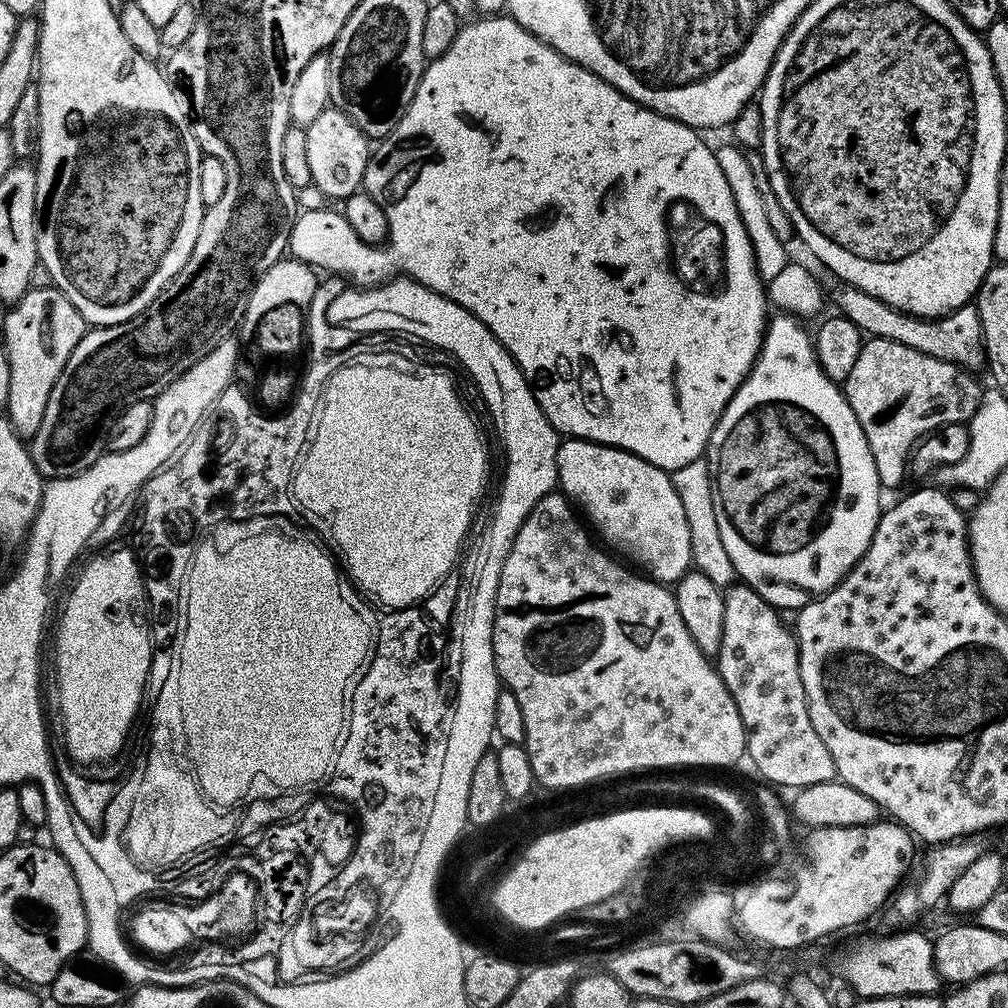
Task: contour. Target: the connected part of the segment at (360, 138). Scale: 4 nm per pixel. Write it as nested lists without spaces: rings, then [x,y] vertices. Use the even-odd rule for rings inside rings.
[[[333,107],[323,111],[314,122],[307,125],[305,132],[313,187],[330,198],[348,199],[363,183],[370,155],[369,139],[344,112]]]

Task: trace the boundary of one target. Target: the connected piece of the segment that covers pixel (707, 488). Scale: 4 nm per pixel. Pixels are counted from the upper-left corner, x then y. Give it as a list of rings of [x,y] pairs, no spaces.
[[[707,459],[686,462],[686,466],[671,473],[671,478],[674,490],[678,490],[678,498],[682,498],[686,526],[690,526],[690,550],[695,571],[706,574],[706,578],[715,584],[731,585],[737,575],[730,554],[726,554],[726,546],[722,546],[722,534],[718,534],[718,517],[714,515],[714,494]]]

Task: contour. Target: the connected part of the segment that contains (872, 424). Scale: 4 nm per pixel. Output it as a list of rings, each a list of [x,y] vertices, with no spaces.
[[[868,338],[861,343],[858,362],[854,362],[854,370],[850,370],[842,387],[866,434],[870,454],[874,454],[881,489],[896,488],[903,482],[904,471],[910,468],[910,453],[921,438],[943,424],[971,420],[982,395],[982,387],[972,376],[967,368],[910,350],[910,346],[898,342]]]

